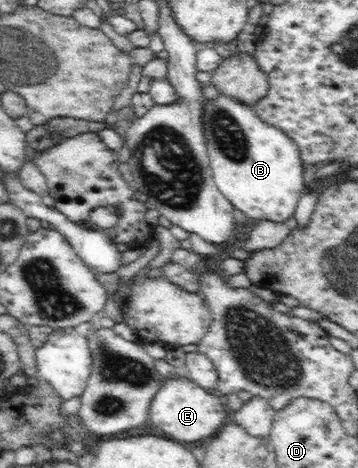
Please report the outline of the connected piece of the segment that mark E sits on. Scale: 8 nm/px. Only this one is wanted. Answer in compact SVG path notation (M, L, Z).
M177 370L176 377L166 376L160 381L160 387L148 407L147 421L162 435L170 435L170 439L174 441L196 443L212 437L222 427L222 423L226 421L226 406L218 401L216 393L191 381L185 370Z

